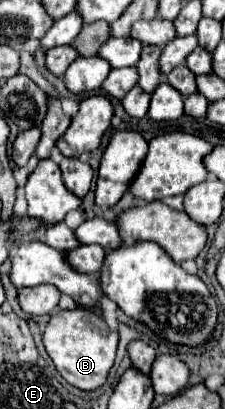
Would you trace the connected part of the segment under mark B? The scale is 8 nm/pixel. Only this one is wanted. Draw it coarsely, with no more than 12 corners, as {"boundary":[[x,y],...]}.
{"boundary":[[92,309],[50,317],[44,347],[58,373],[98,389],[118,331]]}

